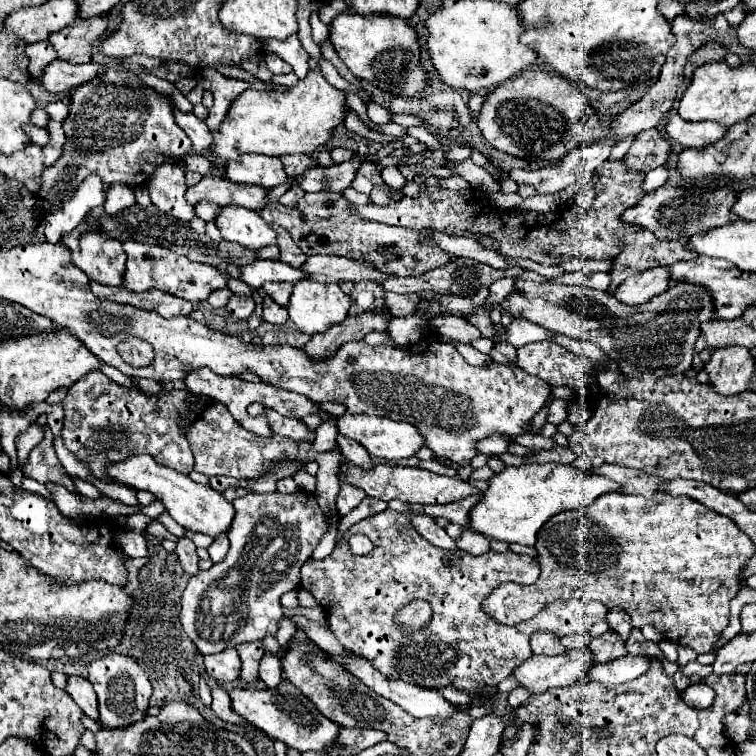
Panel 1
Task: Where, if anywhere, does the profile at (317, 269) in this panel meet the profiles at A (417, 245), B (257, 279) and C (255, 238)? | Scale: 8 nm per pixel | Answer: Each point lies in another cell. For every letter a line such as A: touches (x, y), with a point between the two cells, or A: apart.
A: touches (351, 259)
B: touches (303, 272)
C: apart

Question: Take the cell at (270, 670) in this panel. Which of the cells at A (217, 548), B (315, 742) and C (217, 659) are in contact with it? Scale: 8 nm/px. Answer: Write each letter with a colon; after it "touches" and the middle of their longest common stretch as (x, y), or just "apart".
A: apart
B: touches (275, 686)
C: apart

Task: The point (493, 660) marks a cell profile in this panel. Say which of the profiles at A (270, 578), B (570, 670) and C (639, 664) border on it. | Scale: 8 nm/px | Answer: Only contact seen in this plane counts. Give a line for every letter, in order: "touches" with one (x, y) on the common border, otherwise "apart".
A: touches (297, 571)
B: touches (521, 663)
C: apart

